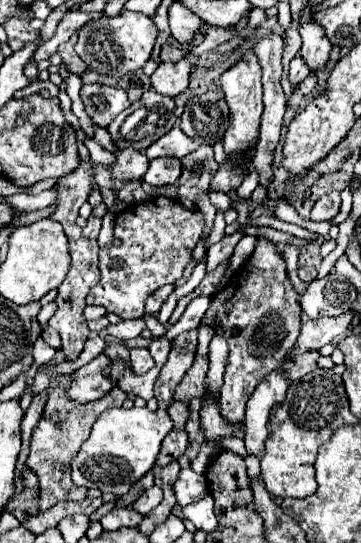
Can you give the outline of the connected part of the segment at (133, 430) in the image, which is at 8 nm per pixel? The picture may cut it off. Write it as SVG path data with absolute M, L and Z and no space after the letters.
M111 408L103 412L93 424L91 436L83 442L77 458L73 460L71 478L77 486L99 488L101 492L113 492L123 496L129 488L151 472L157 464L163 438L171 432L173 420L167 412L151 412L149 408Z

